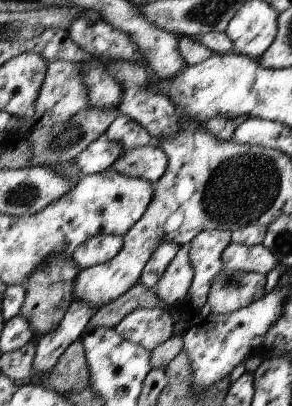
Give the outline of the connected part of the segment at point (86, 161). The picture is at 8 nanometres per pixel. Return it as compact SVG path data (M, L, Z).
M101 135L75 158L83 176L97 174L107 170L123 152L120 142L110 141L107 135Z

